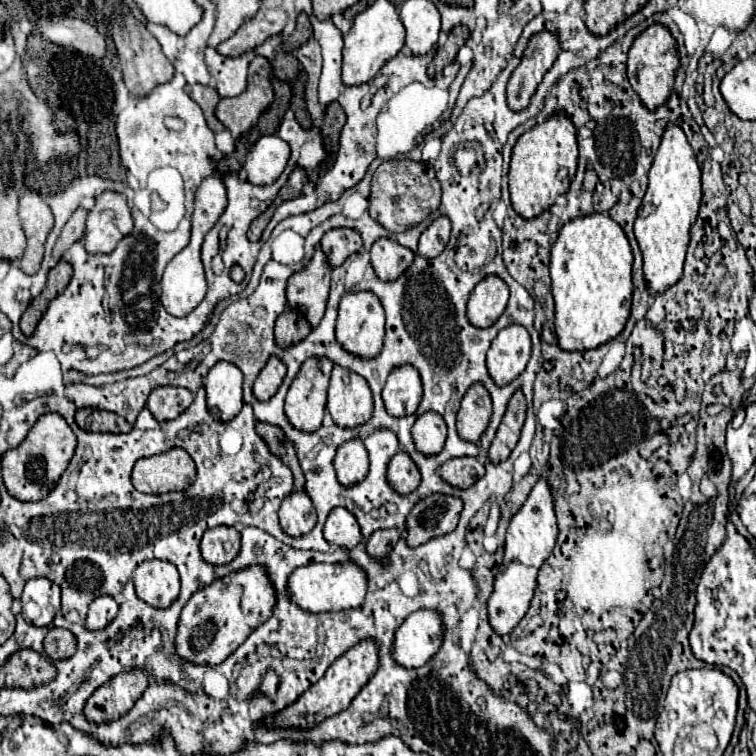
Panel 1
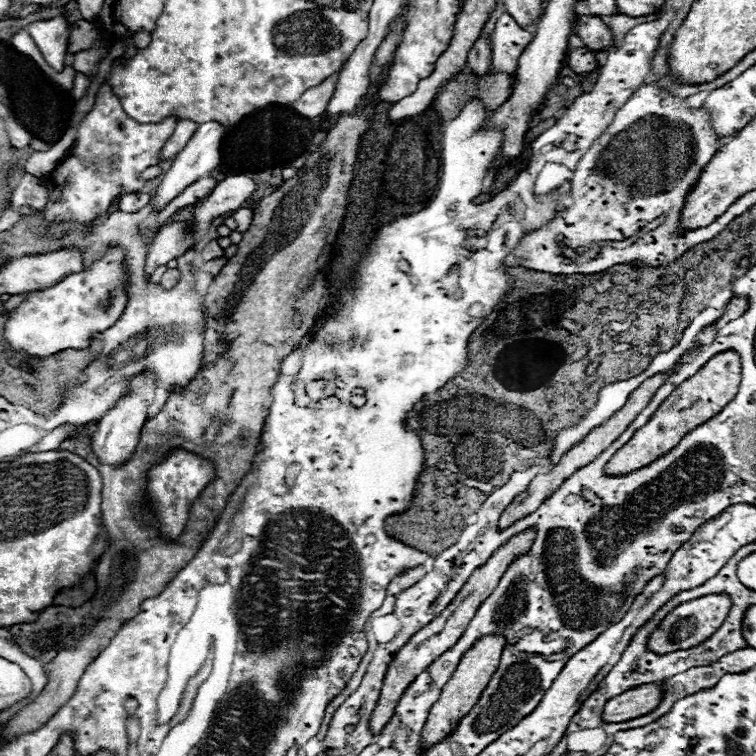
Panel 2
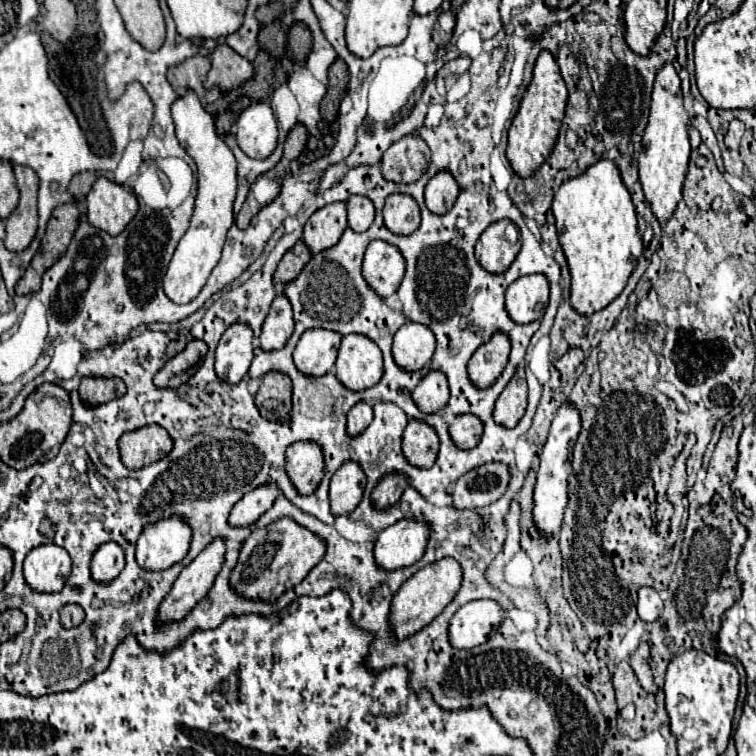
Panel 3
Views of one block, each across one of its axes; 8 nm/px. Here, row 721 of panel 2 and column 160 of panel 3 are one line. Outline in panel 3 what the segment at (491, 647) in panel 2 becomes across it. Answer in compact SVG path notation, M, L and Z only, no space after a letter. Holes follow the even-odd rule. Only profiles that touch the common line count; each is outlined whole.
M144 426L120 438L122 462L130 470L140 470L164 458L172 450L172 438L162 426Z

